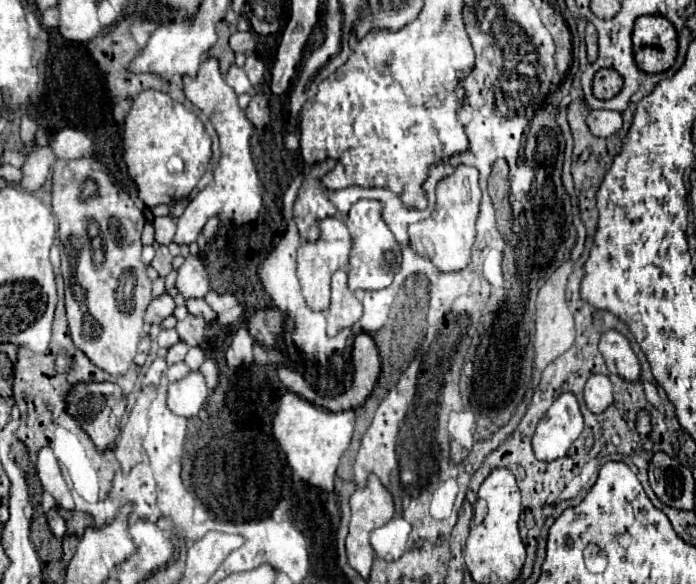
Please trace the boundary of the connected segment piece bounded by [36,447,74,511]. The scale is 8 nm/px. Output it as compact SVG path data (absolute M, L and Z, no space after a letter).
M44 447L38 451L38 459L36 459L36 473L38 473L38 479L44 487L44 491L48 491L56 503L64 509L74 509L74 501L72 501L72 495L66 487L66 481L60 473L60 465L58 465L58 459L56 455L52 453L50 447Z

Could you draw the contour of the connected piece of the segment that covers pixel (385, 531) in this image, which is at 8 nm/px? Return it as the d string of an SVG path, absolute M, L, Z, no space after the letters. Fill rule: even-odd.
M392 517L386 525L380 529L374 529L370 533L370 545L376 553L376 557L384 561L396 561L406 551L408 535L410 535L410 523L404 517Z

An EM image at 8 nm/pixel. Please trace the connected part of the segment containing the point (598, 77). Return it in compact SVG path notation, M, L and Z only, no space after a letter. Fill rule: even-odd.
M600 69L592 79L596 99L612 99L622 89L622 77L614 69Z

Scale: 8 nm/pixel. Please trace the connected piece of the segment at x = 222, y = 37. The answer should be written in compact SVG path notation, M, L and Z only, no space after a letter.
M220 21L220 23L216 25L216 33L218 33L218 41L216 41L216 45L208 51L208 57L216 57L216 59L218 59L220 71L222 71L222 75L224 75L224 73L228 71L228 67L234 63L234 51L232 51L230 45L228 45L230 31L228 31L228 27L226 27L224 21Z

